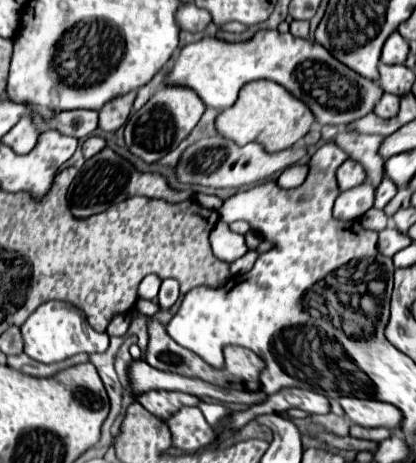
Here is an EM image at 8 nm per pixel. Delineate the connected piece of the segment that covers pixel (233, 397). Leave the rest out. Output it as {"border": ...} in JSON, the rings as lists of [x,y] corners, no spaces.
{"border":[[[134,359],[128,367],[128,379],[130,379],[130,391],[134,401],[154,389],[164,391],[184,391],[198,397],[210,397],[222,403],[244,403],[254,405],[262,403],[266,399],[264,391],[238,391],[238,389],[224,389],[218,385],[210,385],[208,381],[196,379],[196,377],[182,377],[178,373],[166,373],[160,369],[154,369],[144,359]]]}

